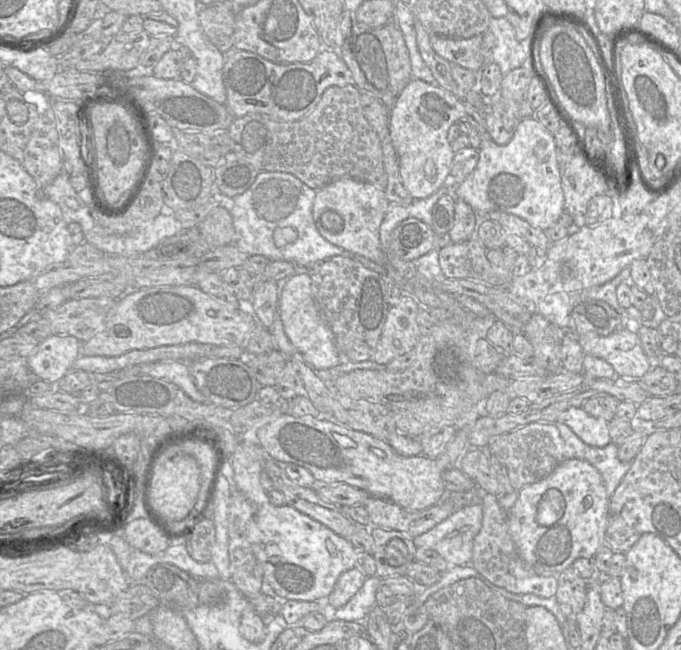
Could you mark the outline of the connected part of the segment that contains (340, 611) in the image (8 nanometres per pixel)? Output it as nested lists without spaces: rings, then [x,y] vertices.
[[[377,576],[367,577],[357,593],[342,607],[335,609],[333,619],[357,622],[366,627],[366,617],[376,605],[376,591],[380,583]]]

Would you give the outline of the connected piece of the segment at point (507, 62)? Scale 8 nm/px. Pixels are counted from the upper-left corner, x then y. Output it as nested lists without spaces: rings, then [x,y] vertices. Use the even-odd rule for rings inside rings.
[[[491,17],[488,29],[495,36],[493,62],[499,66],[502,73],[507,74],[523,66],[525,53],[512,24],[505,18]]]

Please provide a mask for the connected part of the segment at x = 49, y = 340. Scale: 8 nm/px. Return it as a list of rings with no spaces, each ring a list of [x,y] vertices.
[[[53,334],[40,342],[26,362],[35,378],[56,385],[81,355],[82,343],[77,338]]]

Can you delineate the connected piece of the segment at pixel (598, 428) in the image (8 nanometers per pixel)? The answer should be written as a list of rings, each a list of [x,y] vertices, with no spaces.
[[[582,407],[564,411],[559,416],[559,422],[570,427],[589,446],[604,447],[611,442],[608,422],[588,415]]]

